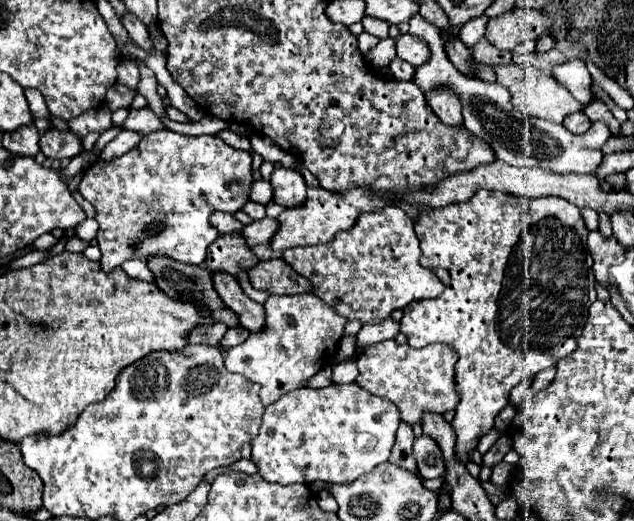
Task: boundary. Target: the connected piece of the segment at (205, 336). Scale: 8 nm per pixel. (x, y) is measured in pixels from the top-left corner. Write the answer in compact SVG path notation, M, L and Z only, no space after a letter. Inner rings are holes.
M219 323L219 325L209 325L209 327L201 327L201 329L195 329L191 335L189 335L189 341L191 343L207 343L207 345L213 345L213 347L219 347L221 349L221 345L219 345L219 341L221 341L221 337L225 335L225 331L227 331L227 325L223 325L223 323Z

